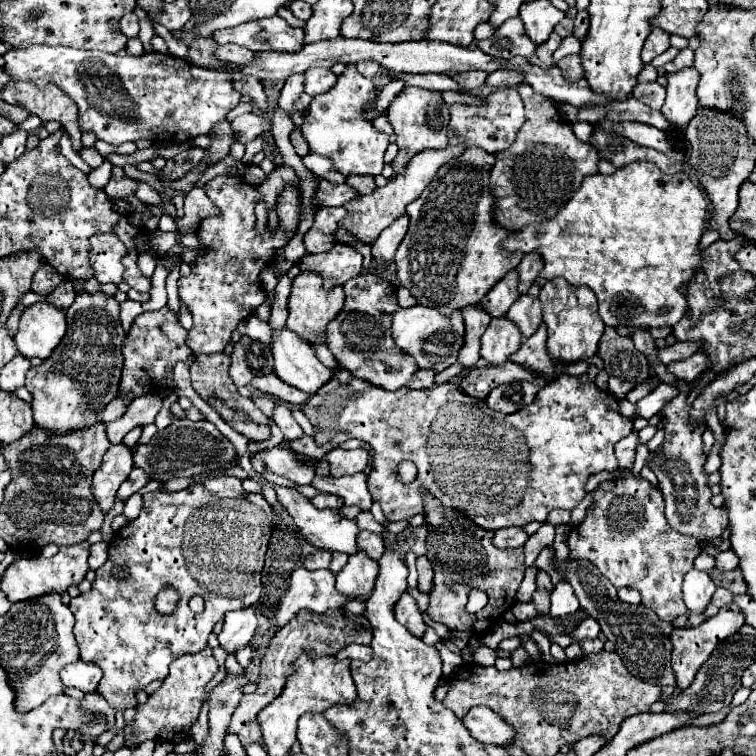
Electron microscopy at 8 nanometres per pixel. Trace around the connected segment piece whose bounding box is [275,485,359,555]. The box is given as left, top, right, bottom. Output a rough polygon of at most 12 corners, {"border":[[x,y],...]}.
{"border":[[289,487],[277,499],[317,549],[359,551],[355,519],[315,509]]}

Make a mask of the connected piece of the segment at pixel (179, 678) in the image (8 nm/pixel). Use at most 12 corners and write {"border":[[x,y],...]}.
{"border":[[213,649],[181,655],[135,707],[125,747],[189,741]]}

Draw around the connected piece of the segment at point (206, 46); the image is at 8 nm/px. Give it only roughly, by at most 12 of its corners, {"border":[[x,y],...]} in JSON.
{"border":[[197,39],[187,59],[193,65],[215,69],[223,61],[213,59],[215,39]]}

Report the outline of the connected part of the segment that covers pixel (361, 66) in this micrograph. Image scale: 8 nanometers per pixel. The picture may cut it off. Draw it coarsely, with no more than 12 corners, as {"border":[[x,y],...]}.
{"border":[[377,61],[355,63],[357,71],[373,79],[381,69]]}

